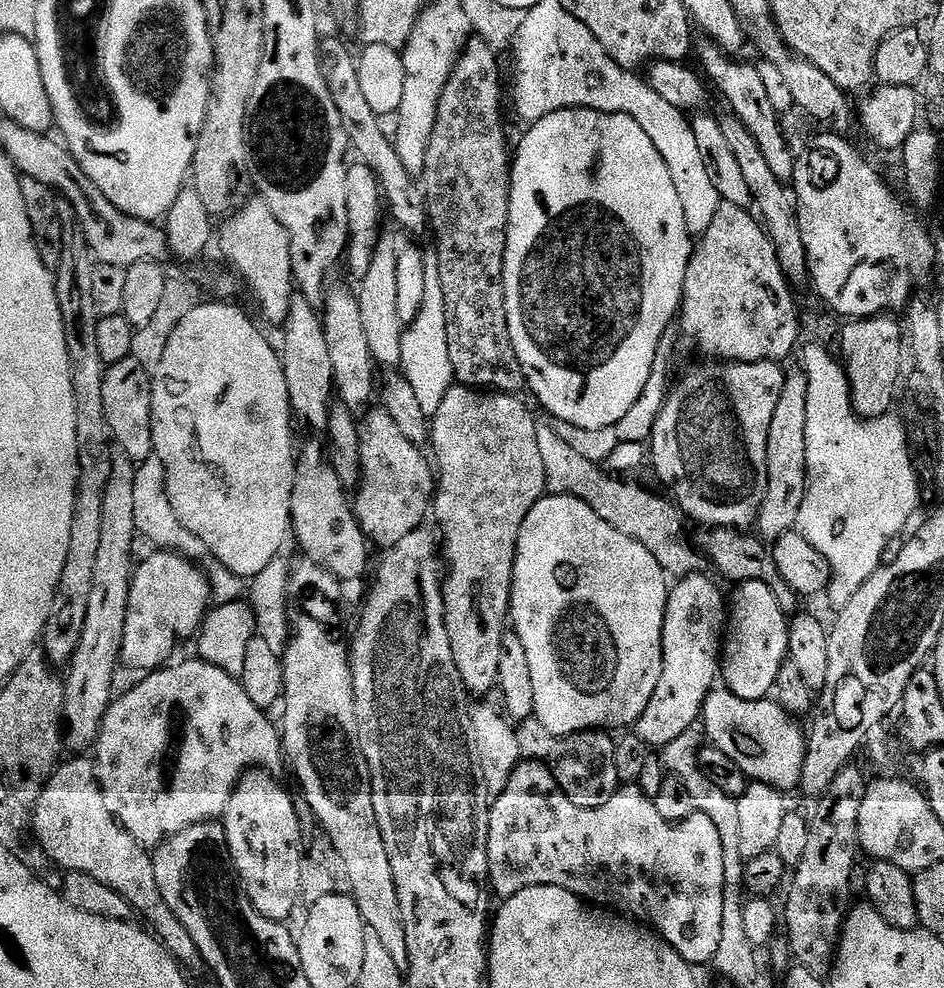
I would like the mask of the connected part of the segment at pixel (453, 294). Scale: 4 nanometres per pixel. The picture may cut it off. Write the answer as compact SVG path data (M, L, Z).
M472 38L465 45L464 51L453 67L453 72L441 92L441 100L437 103L437 122L426 149L425 170L422 177L424 201L428 204L430 232L436 235L434 241L438 254L438 274L442 278L442 298L446 298L446 334L450 346L450 366L457 385L477 390L495 390L509 394L520 394L525 391L524 371L518 362L518 354L514 354L514 346L510 342L510 330L504 305L504 251L508 237L508 215L510 214L510 190L512 189L512 172L510 148L508 152L508 132L504 129L504 104L506 108L506 84L500 81L500 60L498 52L481 38Z

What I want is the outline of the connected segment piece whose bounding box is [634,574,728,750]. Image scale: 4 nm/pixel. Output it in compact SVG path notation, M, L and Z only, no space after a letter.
M708 574L695 576L681 576L671 585L664 619L664 637L662 650L664 651L664 669L662 678L658 678L658 687L654 694L650 694L650 702L646 710L637 718L634 734L642 738L649 748L663 750L674 738L686 734L686 730L697 727L702 713L705 711L708 695L717 687L718 677L722 672L722 645L726 640L728 627L728 608L726 607L726 592L723 592Z

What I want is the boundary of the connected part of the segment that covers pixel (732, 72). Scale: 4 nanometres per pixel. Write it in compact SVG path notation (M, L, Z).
M709 45L702 47L701 50L699 47L698 50L702 64L702 66L700 65L701 71L711 83L717 83L717 88L731 107L729 108L731 113L738 117L739 121L746 126L746 130L749 130L750 134L753 135L774 176L785 184L789 183L796 168L796 154L793 154L786 140L780 124L780 113L774 110L771 105L771 99L767 96L767 89L763 85L762 76L758 74L756 65L736 62L734 60L737 59L724 51L720 45Z

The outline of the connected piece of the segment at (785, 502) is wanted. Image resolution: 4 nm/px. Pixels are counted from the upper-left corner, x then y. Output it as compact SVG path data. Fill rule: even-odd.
M789 371L784 377L782 395L778 397L778 406L774 409L774 419L770 421L770 438L766 442L766 462L768 463L768 481L766 494L762 498L760 513L756 515L755 531L761 540L775 542L798 525L798 514L808 489L808 463L806 462L806 394L808 380L803 371Z

